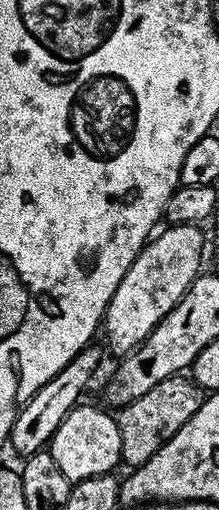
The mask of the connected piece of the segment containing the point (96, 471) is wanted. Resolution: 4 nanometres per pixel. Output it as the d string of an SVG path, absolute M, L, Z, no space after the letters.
M78 403L67 414L67 418L59 422L59 430L55 430L47 445L51 458L55 458L59 470L63 470L63 474L67 474L71 482L110 475L114 471L112 468L121 464L121 443L116 415L112 411L104 412L93 404L85 403Z

